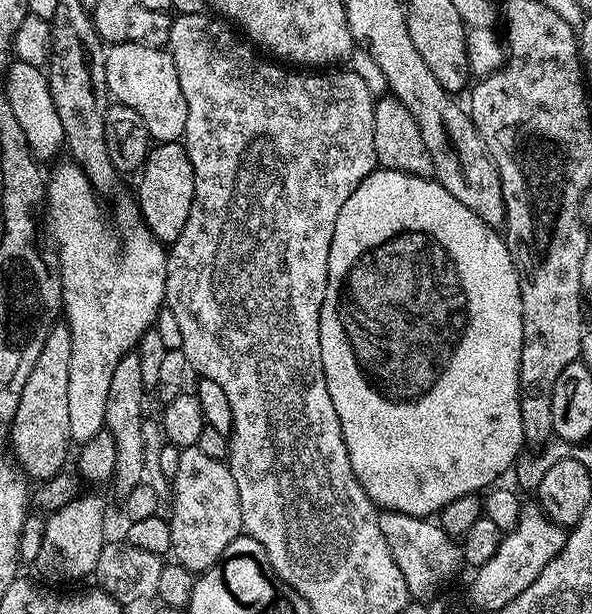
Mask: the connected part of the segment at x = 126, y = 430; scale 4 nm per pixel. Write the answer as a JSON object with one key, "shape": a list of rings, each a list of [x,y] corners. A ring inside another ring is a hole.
{"shape":[[[129,353],[118,361],[118,369],[114,369],[114,377],[110,377],[110,393],[106,401],[106,421],[104,426],[114,437],[116,460],[114,461],[114,484],[116,483],[117,496],[122,497],[140,483],[143,468],[142,427],[146,414],[140,408],[146,388],[142,381],[139,354]]]}

